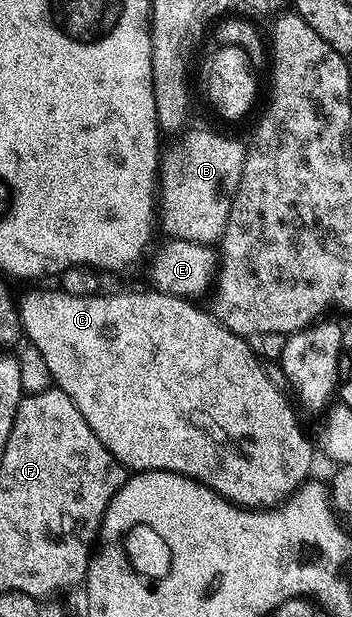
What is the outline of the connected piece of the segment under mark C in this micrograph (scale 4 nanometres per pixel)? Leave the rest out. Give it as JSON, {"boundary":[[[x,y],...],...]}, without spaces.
{"boundary":[[[59,289],[53,291],[28,291],[18,299],[20,325],[27,342],[32,343],[46,360],[52,374],[52,382],[62,393],[74,401],[78,413],[86,417],[86,425],[94,429],[94,437],[110,449],[110,453],[129,472],[173,471],[196,479],[211,491],[216,491],[224,499],[229,499],[237,507],[245,509],[273,509],[280,507],[299,492],[303,483],[309,482],[312,471],[312,443],[306,432],[300,428],[300,419],[292,408],[293,400],[287,394],[274,389],[266,377],[264,364],[259,354],[252,349],[249,340],[235,335],[229,327],[224,327],[211,310],[203,311],[195,302],[179,299],[155,289],[148,291],[120,291],[117,295],[91,295],[90,297],[70,297],[70,293]]]}

